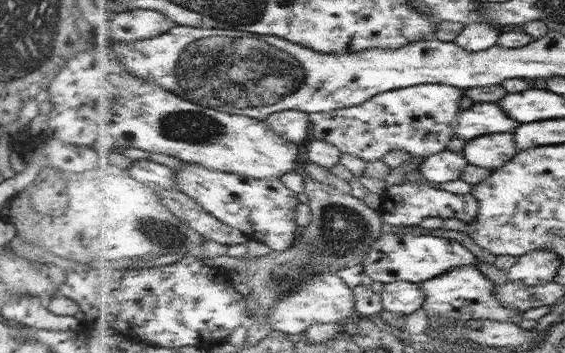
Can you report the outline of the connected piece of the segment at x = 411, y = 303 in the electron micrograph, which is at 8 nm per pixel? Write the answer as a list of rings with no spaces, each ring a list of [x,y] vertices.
[[[397,281],[386,285],[384,306],[397,314],[414,315],[426,307],[428,296],[422,283]]]

